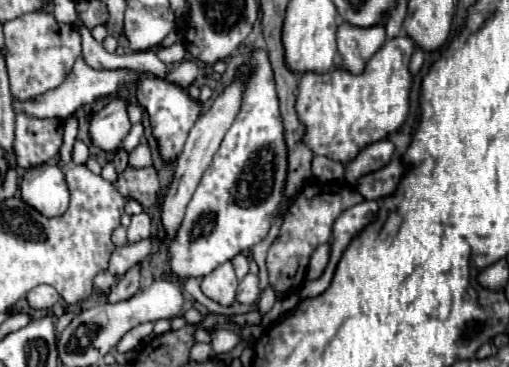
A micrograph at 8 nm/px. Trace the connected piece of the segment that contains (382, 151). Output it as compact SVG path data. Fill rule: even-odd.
M379 140L367 148L363 148L359 152L359 156L345 166L345 178L351 186L355 186L359 182L361 176L371 174L375 170L381 170L383 166L387 166L387 162L391 160L395 152L395 146L391 140Z

